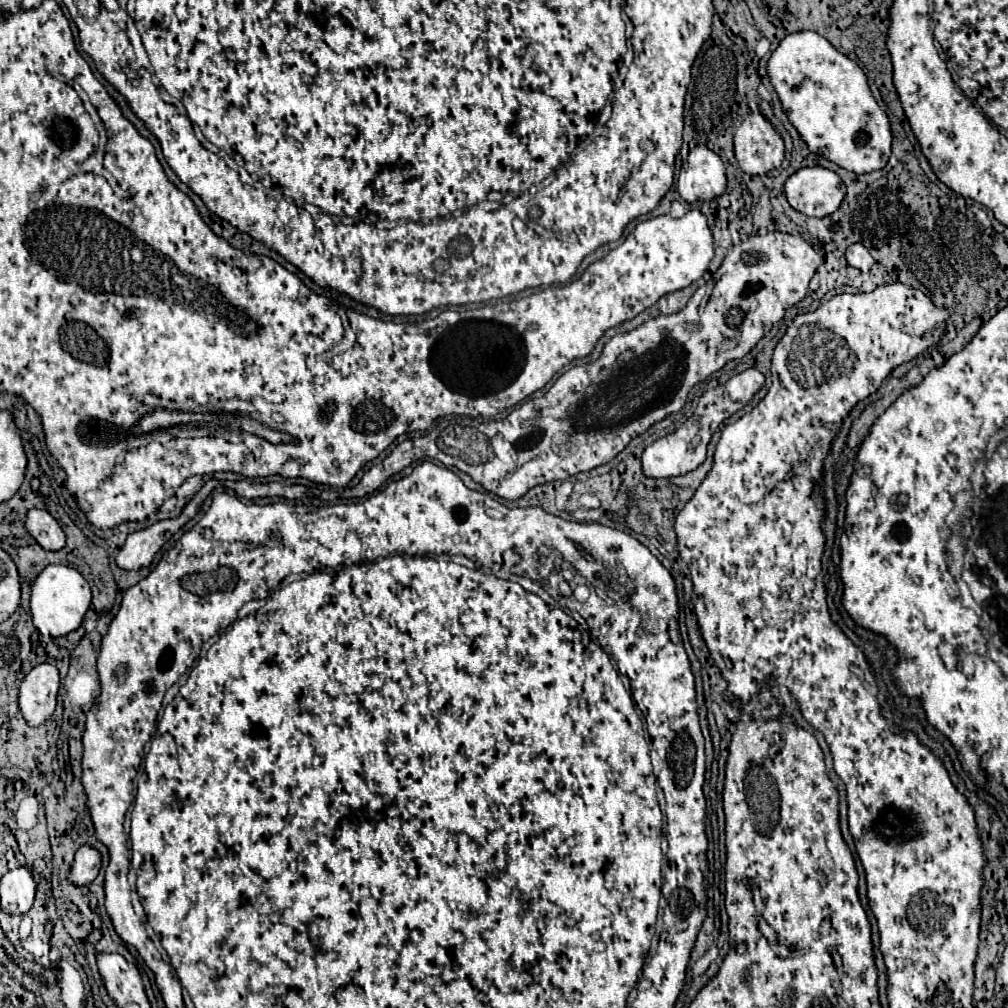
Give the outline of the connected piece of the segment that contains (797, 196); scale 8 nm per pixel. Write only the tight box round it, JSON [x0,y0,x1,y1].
[786,167,846,217]

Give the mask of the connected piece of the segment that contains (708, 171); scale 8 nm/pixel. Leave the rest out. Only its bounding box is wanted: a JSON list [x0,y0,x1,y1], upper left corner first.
[676,145,726,203]

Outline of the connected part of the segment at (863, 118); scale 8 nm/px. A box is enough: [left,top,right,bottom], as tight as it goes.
[768,31,890,175]

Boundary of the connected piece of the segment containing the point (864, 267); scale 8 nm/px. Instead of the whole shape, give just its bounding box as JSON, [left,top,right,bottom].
[846,243,874,273]

